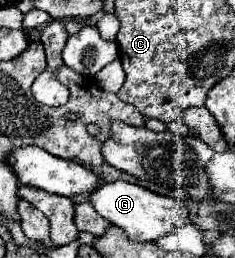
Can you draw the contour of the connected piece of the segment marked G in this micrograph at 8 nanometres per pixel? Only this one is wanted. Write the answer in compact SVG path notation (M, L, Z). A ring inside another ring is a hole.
M124 180L116 182L106 182L100 184L90 196L88 202L94 206L94 210L110 220L114 226L120 226L130 234L132 240L144 240L144 242L154 242L158 236L164 236L166 232L182 226L188 220L188 210L178 198L170 196L160 196L154 194L138 184L130 184Z

